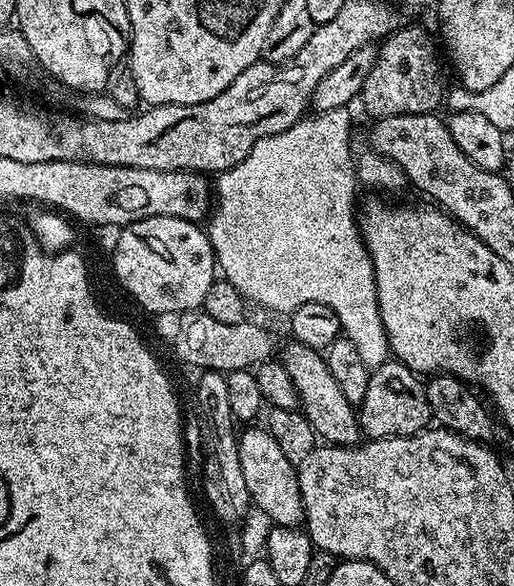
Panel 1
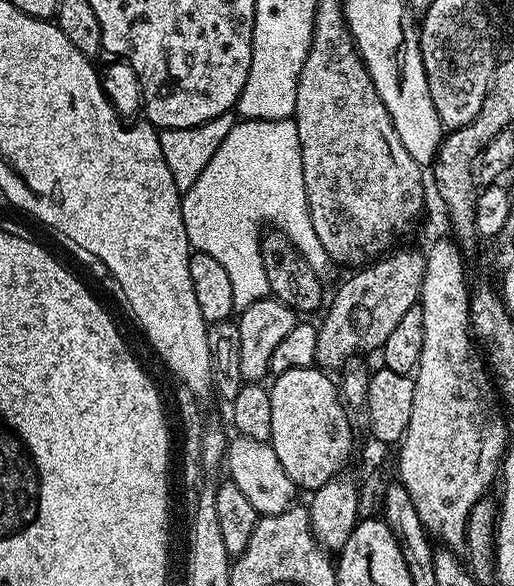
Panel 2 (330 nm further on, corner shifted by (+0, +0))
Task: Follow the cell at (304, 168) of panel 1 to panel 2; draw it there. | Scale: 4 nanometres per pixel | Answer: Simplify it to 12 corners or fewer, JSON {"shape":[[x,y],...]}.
{"shape":[[241,119],[180,201],[236,310],[269,295],[264,224],[316,273],[295,119]]}

